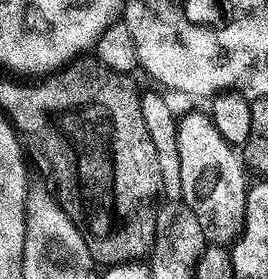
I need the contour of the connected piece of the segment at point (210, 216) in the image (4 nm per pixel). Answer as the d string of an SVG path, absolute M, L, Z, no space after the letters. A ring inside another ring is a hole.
M205 111L190 112L177 117L178 165L180 166L181 203L196 214L200 230L207 242L214 246L230 246L242 231L246 190L247 169L244 160L236 153L235 145L226 141Z

